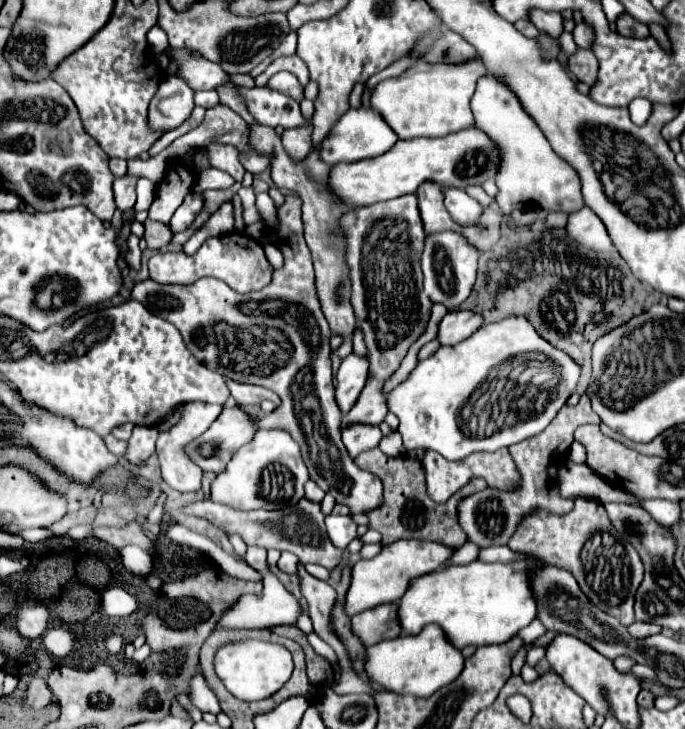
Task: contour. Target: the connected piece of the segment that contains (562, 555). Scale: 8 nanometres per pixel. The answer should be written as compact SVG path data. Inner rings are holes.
M579 498L569 514L557 516L549 512L533 512L531 516L525 516L507 546L515 552L531 552L537 558L567 568L597 608L629 626L635 622L633 600L643 580L643 564L635 548L627 544L629 542L623 542L609 522L603 504Z

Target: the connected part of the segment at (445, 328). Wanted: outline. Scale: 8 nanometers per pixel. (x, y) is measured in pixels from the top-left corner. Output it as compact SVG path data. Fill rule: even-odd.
M451 310L439 322L437 340L441 346L453 346L453 344L469 338L481 324L483 324L483 318L475 312Z

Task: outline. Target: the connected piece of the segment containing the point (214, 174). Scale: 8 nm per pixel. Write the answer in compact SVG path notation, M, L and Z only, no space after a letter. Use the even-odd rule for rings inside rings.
M209 168L204 171L196 176L193 192L202 193L211 189L226 189L235 183L235 180L224 171L215 168Z

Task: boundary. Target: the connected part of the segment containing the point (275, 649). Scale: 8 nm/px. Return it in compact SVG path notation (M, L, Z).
M241 640L225 644L215 656L215 672L227 686L227 690L239 700L263 700L275 694L291 676L293 660L291 652L279 644L263 640Z

